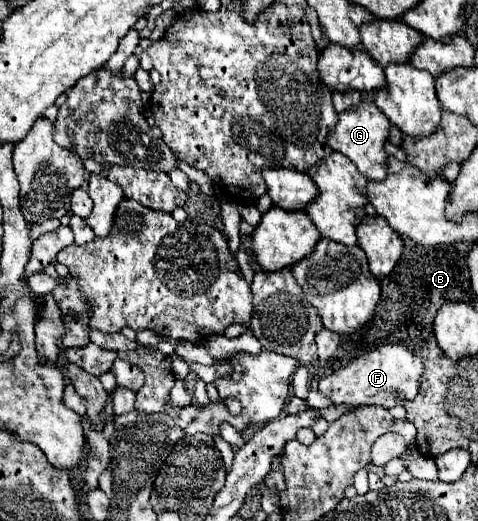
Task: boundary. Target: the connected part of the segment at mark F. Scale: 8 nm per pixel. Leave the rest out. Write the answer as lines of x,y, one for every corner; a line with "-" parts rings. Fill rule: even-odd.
380,345
372,351
362,353
354,361
350,361
346,367
338,369
330,377
324,377
318,385
318,391
326,395
334,405
346,403
350,407
362,407
362,405
382,405
382,407
394,407
406,399
412,399
412,395
418,393
420,377
422,377
422,361
416,357
414,351
410,351
404,345

